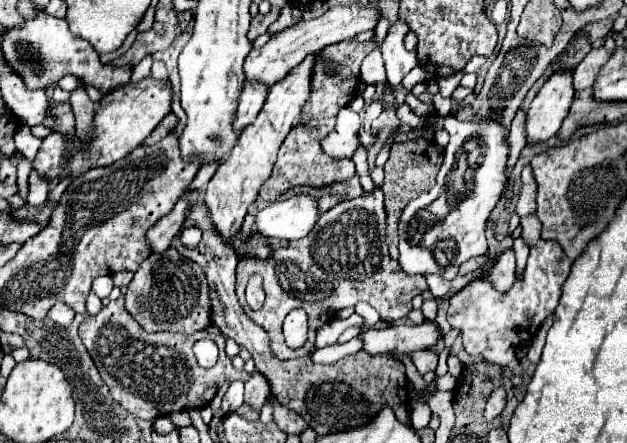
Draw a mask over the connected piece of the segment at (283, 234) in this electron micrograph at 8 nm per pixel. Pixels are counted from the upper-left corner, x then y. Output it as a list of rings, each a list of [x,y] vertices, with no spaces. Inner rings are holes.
[[[299,193],[257,211],[255,229],[279,241],[297,241],[313,231],[319,217],[319,199]]]

